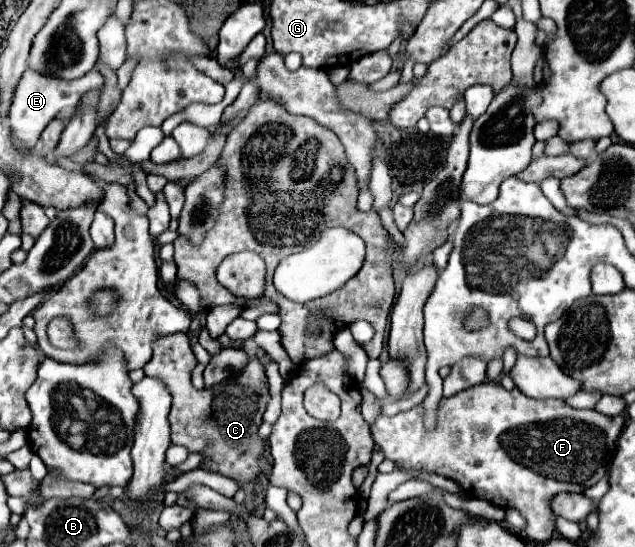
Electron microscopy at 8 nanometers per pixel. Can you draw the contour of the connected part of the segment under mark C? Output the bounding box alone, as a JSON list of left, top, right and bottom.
[144,332,270,482]

